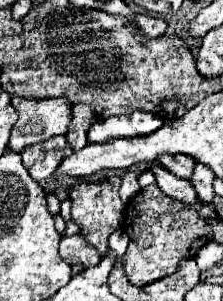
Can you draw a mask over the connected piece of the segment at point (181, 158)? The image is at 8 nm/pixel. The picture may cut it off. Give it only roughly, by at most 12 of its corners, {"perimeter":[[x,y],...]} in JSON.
{"perimeter":[[164,154],[158,160],[168,172],[190,180],[196,160],[186,154]]}

